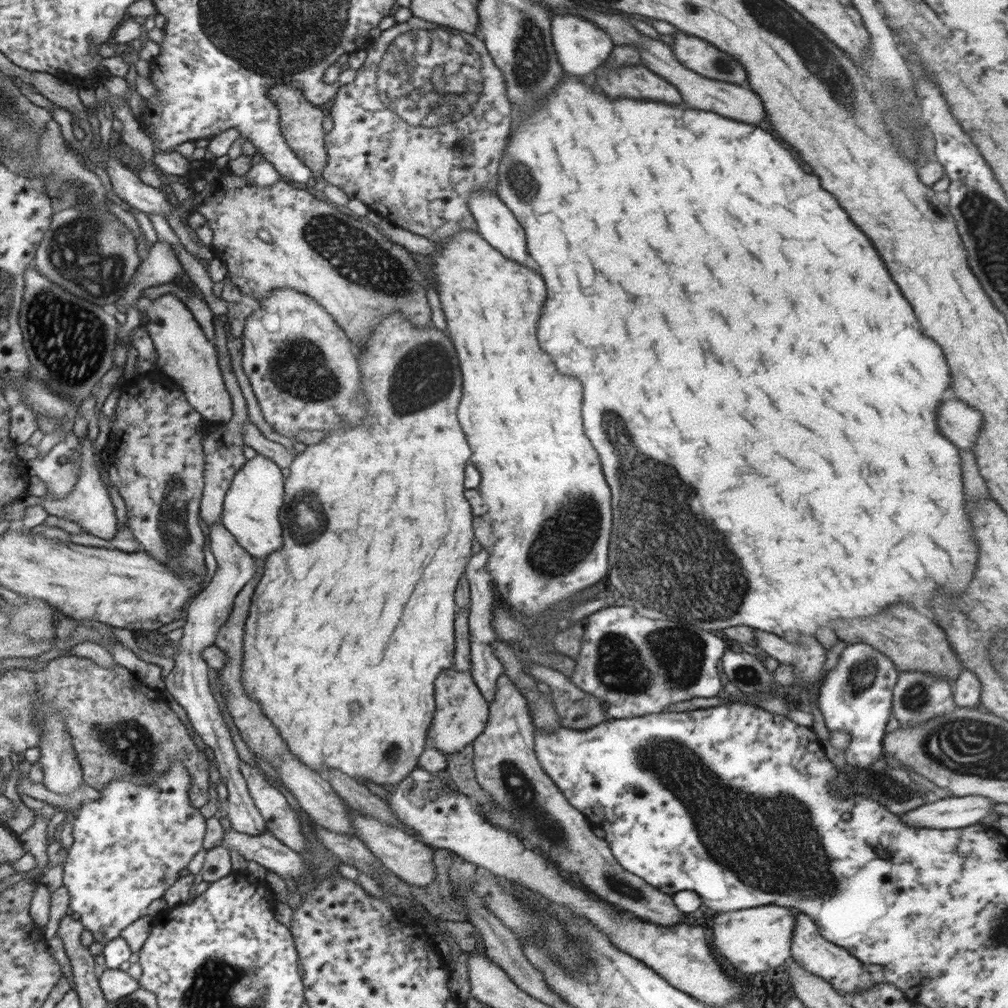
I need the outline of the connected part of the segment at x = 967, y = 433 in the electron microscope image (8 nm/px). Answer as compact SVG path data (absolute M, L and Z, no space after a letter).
M951 397L944 399L939 406L939 433L959 449L971 450L983 423L979 410Z

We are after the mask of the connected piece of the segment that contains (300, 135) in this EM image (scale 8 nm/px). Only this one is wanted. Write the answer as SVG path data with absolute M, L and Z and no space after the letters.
M289 84L272 86L269 99L278 107L281 136L286 144L296 153L300 160L313 172L314 182L321 182L323 168L327 165L328 155L325 149L325 132L322 127L327 110L319 108L306 100L300 88L292 88Z

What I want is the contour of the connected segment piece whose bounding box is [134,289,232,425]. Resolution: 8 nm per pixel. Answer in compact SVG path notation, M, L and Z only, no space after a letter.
M161 289L142 296L134 307L145 314L145 317L142 317L142 326L155 346L158 370L178 385L182 385L191 407L207 417L212 425L228 422L232 418L232 402L222 382L216 350L206 340L204 332L192 318L192 312L186 308L186 304L168 289Z

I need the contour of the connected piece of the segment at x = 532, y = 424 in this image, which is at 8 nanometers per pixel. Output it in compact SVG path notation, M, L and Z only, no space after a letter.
M458 231L450 240L440 243L440 252L431 256L432 278L438 284L438 296L440 304L446 316L446 326L452 336L460 368L462 368L462 396L457 408L457 419L460 428L466 435L471 448L471 460L480 472L480 493L488 506L487 514L483 517L491 522L491 530L498 537L494 550L489 555L487 562L488 572L493 576L494 588L498 598L510 606L522 619L528 618L535 627L544 622L548 616L546 610L558 602L564 602L566 598L578 594L585 588L590 588L598 580L606 576L608 572L608 540L610 540L610 528L612 528L612 510L610 510L610 488L602 476L598 452L590 444L588 436L584 436L582 428L581 408L583 405L583 388L581 382L574 377L558 373L552 357L544 352L537 337L537 324L539 316L546 302L546 286L542 282L542 276L526 268L522 264L516 264L508 258L504 258L497 252L488 241L480 235L479 231Z

